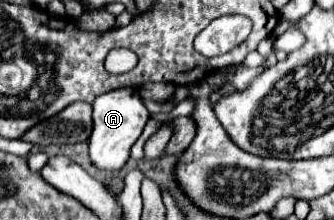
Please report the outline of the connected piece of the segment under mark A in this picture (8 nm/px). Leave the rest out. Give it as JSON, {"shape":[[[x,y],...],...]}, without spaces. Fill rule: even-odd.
{"shape":[[[115,89],[103,93],[93,103],[93,131],[89,137],[89,157],[97,169],[119,171],[129,159],[129,149],[141,135],[149,111],[141,103],[141,97],[135,89]]]}

